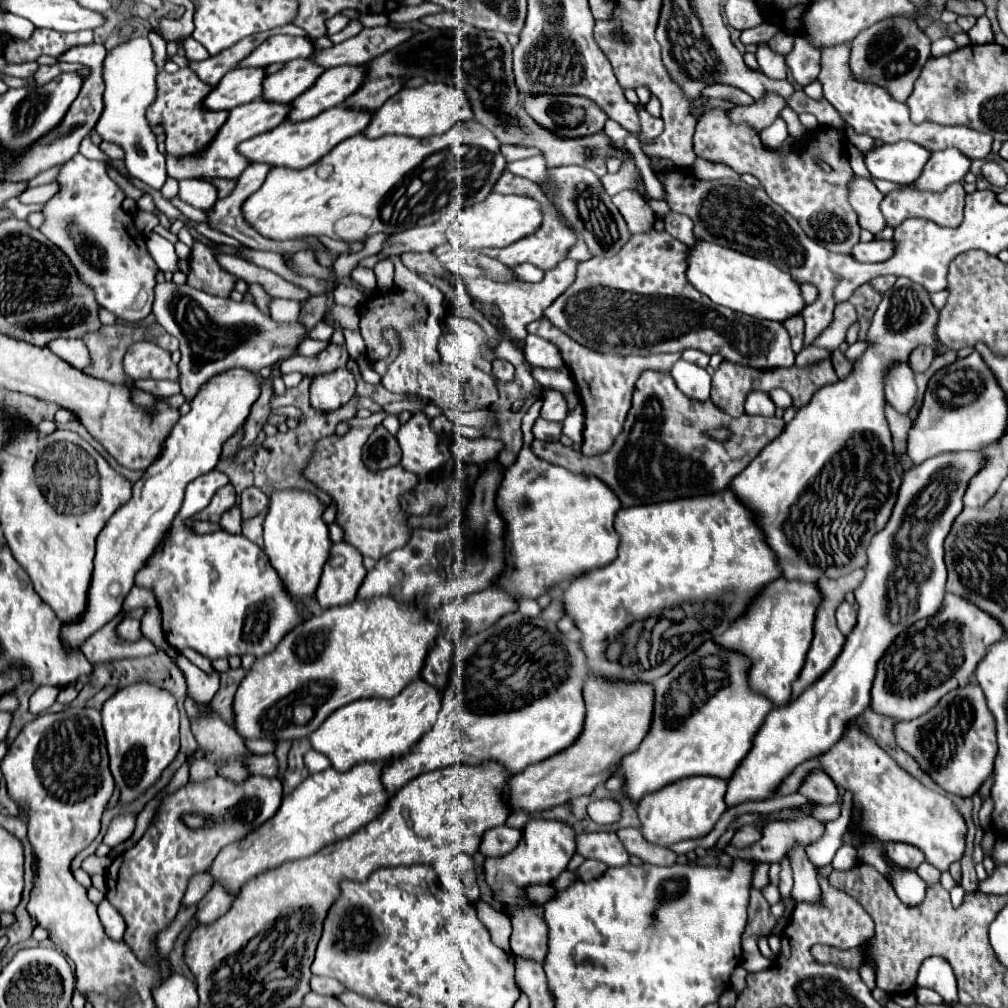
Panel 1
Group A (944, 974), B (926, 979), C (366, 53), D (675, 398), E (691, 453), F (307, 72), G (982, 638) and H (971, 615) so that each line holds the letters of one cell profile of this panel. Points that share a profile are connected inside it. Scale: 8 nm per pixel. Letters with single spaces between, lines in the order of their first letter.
A B
C
D E
F
G H

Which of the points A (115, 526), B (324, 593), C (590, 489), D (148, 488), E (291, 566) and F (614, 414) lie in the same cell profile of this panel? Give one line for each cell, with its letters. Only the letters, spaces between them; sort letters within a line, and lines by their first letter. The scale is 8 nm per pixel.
A D
B
C
E
F

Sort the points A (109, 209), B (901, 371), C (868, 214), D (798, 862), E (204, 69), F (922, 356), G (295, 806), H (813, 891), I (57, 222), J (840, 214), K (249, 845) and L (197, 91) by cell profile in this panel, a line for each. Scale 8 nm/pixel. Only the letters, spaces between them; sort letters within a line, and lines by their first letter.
A I
B
C
D H
E
F
G K
J
L

